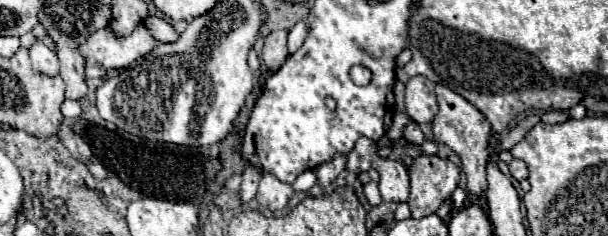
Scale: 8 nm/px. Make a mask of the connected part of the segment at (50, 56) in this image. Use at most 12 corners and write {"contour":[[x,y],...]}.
{"contour":[[44,43],[30,49],[34,71],[58,75],[58,57]]}

